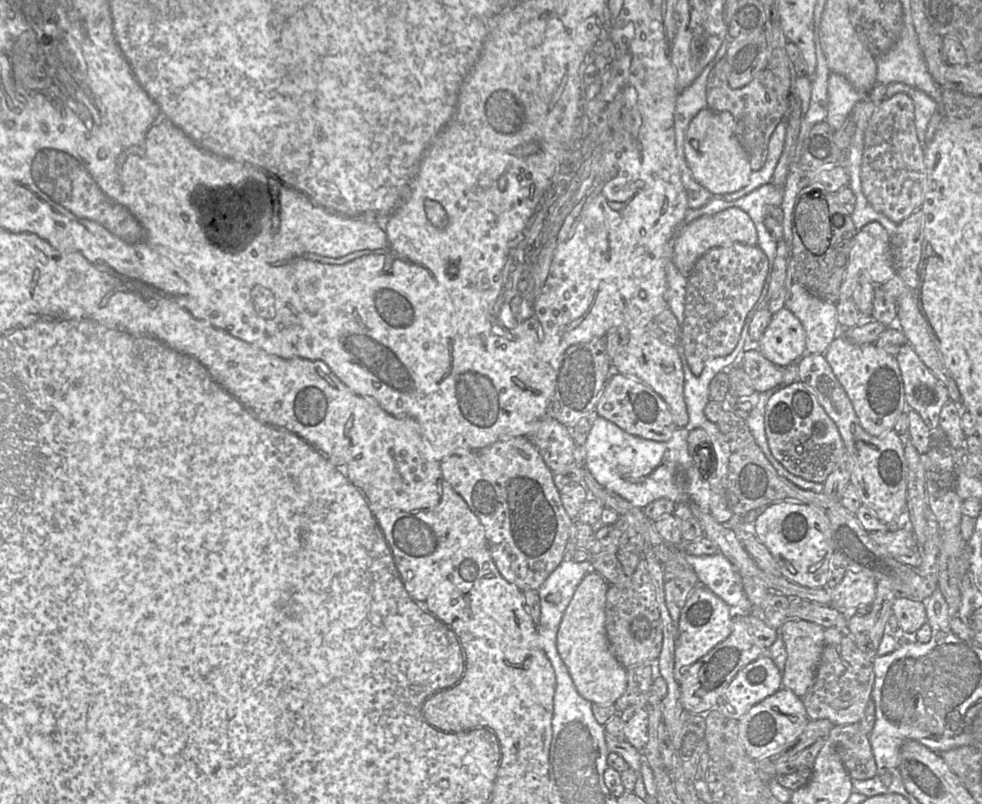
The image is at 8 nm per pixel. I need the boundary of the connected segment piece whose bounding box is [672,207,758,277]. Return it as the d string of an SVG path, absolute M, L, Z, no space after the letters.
M730 207L712 216L700 217L692 223L682 225L675 237L672 262L683 275L688 277L696 262L707 251L733 243L749 246L757 246L758 243L757 230L753 221L746 212L736 207Z

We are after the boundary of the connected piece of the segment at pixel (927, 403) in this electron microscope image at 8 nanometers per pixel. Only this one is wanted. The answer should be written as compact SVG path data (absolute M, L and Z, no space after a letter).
M904 344L896 355L901 371L907 409L916 411L930 430L939 427L939 417L943 406L950 401L947 388L921 361L910 344Z

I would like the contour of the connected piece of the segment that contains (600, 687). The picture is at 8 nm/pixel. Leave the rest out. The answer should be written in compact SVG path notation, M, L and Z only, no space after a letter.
M596 571L584 576L561 619L556 645L579 694L591 703L614 704L627 687L627 669L614 656L606 634L608 583Z

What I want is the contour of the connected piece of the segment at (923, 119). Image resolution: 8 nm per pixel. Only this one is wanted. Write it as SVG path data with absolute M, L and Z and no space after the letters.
M903 83L886 85L885 98L888 99L897 93L909 96L914 104L914 122L917 137L922 146L925 144L925 133L932 115L940 111L939 105L924 92Z

